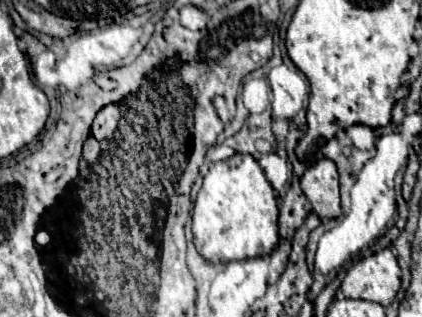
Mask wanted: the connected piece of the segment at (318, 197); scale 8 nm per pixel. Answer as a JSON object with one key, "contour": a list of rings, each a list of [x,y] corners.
{"contour":[[[323,158],[309,166],[301,178],[301,190],[319,218],[333,220],[341,216],[339,174],[333,160]]]}

